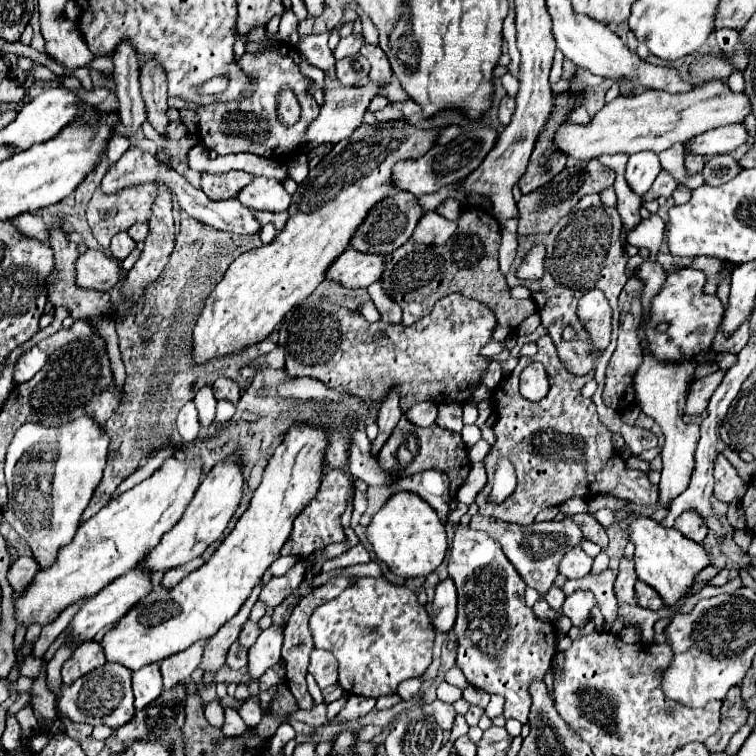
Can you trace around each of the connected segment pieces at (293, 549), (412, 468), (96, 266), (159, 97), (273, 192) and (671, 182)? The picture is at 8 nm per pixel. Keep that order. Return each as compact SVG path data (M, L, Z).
M328 471L322 479L318 495L310 501L310 505L296 517L294 529L288 537L288 541L282 547L282 555L298 555L298 557L308 557L314 549L326 547L330 543L340 543L344 541L344 531L340 525L340 517L346 511L348 497L354 493L352 479L344 475L342 471Z
M406 415L394 427L394 433L388 437L386 445L380 449L378 459L380 459L382 467L394 477L404 477L404 475L412 475L412 473L420 473L424 469L440 467L440 471L444 471L448 475L450 489L454 489L454 491L458 491L458 487L466 481L470 467L472 467L470 459L468 459L468 447L464 445L460 433L442 429L438 425L432 425L428 429L416 427L414 423L410 423L406 419Z
M88 249L82 253L76 263L76 285L98 289L98 291L110 291L110 287L118 281L118 263L108 259L98 249Z
M146 61L146 65L142 67L142 73L140 73L140 91L142 91L142 99L146 103L148 123L162 135L166 133L166 125L168 125L166 89L168 89L168 81L166 81L164 67L158 61Z
M252 177L252 181L238 191L236 199L248 209L272 213L284 211L290 205L290 195L284 191L282 183L268 177Z
M660 171L654 185L648 189L646 195L642 195L642 201L654 201L658 197L670 197L674 193L674 189L680 185L680 181L676 181L668 171Z

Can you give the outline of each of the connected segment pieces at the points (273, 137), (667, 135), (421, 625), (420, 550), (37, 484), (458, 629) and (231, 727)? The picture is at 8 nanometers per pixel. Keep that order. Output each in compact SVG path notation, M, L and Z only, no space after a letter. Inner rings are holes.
M276 43L268 49L262 49L258 53L244 53L242 57L234 59L248 75L256 75L256 91L248 99L240 101L228 101L228 103L216 103L214 111L208 107L198 107L196 113L200 117L198 123L198 135L202 143L210 149L216 151L218 155L228 155L228 153L240 153L240 151L250 151L254 155L262 155L268 159L280 159L280 161L290 161L300 153L304 135L310 127L310 123L318 117L320 105L316 99L308 93L308 87L312 85L312 79L302 75L300 71L300 55L298 51L294 53L292 45L288 43ZM282 87L290 87L294 95L298 97L298 103L302 107L300 121L294 125L284 125L278 117L278 93Z
M710 81L702 87L694 87L688 93L676 95L650 89L634 95L618 95L612 103L604 105L586 125L560 125L554 135L554 147L576 161L590 161L614 153L632 155L644 149L660 153L674 143L686 143L704 131L744 121L750 111L748 97L744 93L732 93L720 81Z
M356 579L354 585L344 589L336 599L314 609L310 617L310 631L316 649L326 649L338 659L338 683L350 695L364 695L374 699L382 695L394 695L402 681L424 675L424 671L432 663L434 627L428 621L424 605L418 603L416 595L408 587L392 585L386 579Z
M410 491L394 493L382 509L372 517L366 533L374 553L396 573L398 577L424 577L432 573L444 559L448 541L444 525L434 509Z
M88 417L56 429L26 423L16 431L6 455L8 509L2 515L28 541L42 569L48 569L56 561L60 547L72 541L80 525L80 515L102 479L106 451L106 433Z
M460 523L452 527L454 527L454 537L450 545L448 573L454 579L458 589L458 619L454 625L454 633L458 637L456 665L466 675L472 687L484 689L488 693L498 693L506 699L506 705L504 705L506 719L512 717L526 723L526 717L532 705L530 683L544 679L546 671L552 667L558 631L552 623L538 619L534 611L526 605L524 601L526 583L522 581L522 577L518 577L518 571L510 565L510 561L506 561L506 555L502 553L500 545L492 537L488 537L482 531L472 531Z
M228 707L224 711L224 715L225 719L221 727L224 735L227 737L238 737L247 731L248 727L235 709Z

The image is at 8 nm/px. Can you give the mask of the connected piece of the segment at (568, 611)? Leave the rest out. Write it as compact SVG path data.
M576 591L570 597L566 597L562 605L562 613L572 619L572 625L580 627L582 623L590 621L594 605L596 605L596 599L590 591Z

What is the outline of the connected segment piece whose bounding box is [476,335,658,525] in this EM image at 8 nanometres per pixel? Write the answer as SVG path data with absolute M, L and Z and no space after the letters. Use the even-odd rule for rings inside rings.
M544 335L538 339L538 353L534 357L520 357L516 369L508 375L508 379L496 385L496 389L492 391L492 403L498 417L494 425L496 445L492 453L484 459L488 483L476 497L480 513L510 523L530 525L540 511L552 505L560 505L572 495L588 497L594 493L610 493L618 499L630 499L638 505L656 503L658 487L648 481L646 473L628 469L624 461L606 461L606 455L614 453L610 443L610 431L606 429L606 425L600 423L594 401L580 393L586 381L586 375L578 377L564 369L552 337ZM532 361L540 361L550 377L550 391L538 403L524 399L518 389L518 377L522 369ZM502 459L514 463L520 479L516 491L506 501L492 503L490 491L494 481L494 467Z

